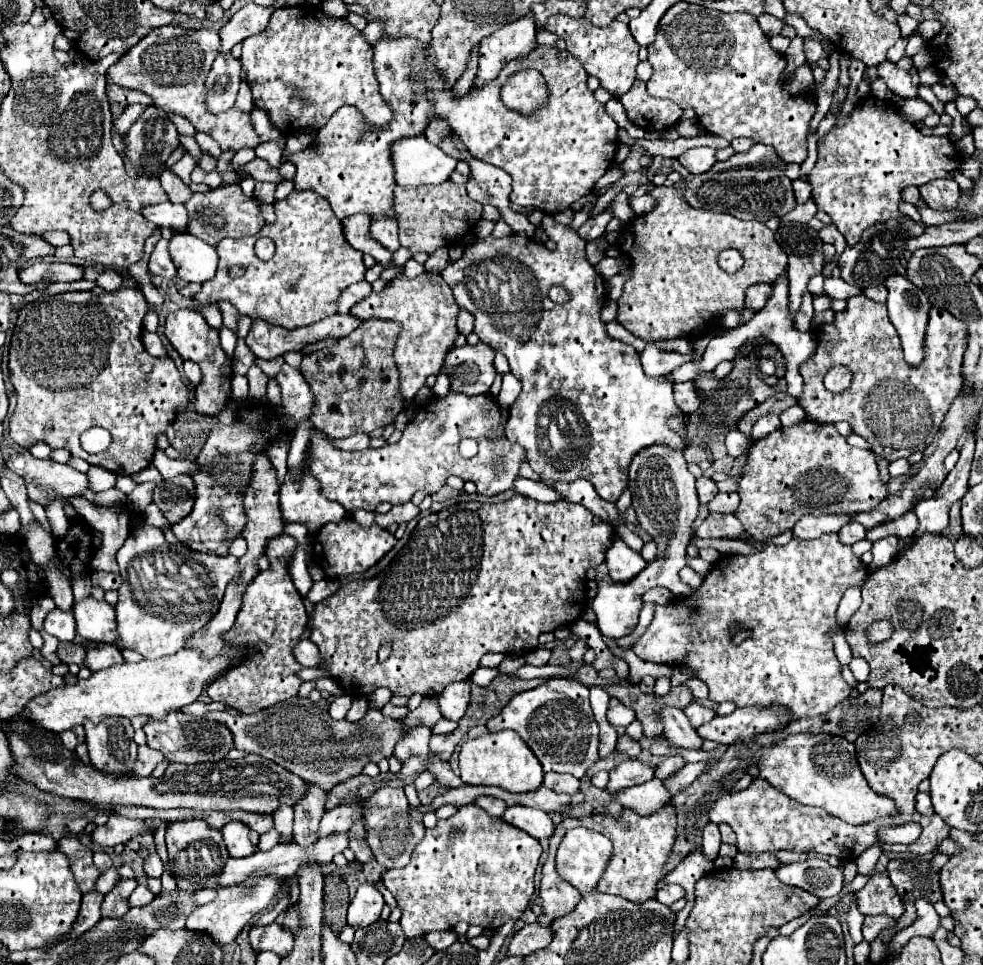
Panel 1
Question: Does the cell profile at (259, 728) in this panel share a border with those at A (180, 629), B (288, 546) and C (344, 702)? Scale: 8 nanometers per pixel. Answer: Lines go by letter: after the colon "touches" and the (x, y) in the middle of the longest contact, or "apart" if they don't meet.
A: apart
B: touches (269, 706)
C: touches (332, 716)

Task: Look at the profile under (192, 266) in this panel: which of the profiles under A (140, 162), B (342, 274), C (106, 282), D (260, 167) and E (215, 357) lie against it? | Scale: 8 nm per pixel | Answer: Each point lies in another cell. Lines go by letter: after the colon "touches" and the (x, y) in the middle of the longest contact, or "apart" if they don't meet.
A: apart
B: touches (216, 266)
C: apart
D: apart
E: apart

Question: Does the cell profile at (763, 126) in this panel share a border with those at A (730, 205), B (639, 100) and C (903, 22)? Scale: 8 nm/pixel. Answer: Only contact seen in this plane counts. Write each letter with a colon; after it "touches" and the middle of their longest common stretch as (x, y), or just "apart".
A: touches (773, 150)
B: touches (662, 98)
C: apart

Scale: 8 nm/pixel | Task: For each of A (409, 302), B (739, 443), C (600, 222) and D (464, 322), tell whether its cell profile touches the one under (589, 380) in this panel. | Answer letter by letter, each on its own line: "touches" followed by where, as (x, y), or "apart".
A: touches (450, 289)
B: apart
C: touches (581, 237)
D: touches (471, 314)

